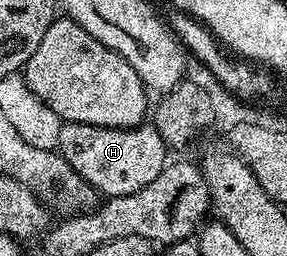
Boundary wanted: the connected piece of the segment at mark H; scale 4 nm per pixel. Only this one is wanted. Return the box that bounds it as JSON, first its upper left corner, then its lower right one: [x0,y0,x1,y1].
[58,122,170,197]

